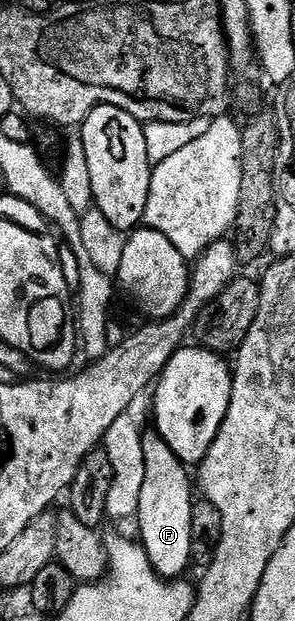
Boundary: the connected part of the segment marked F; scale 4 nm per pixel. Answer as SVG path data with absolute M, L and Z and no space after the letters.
M150 429L143 434L142 444L144 445L144 486L142 492L140 492L140 505L138 506L138 514L136 516L136 524L138 523L138 531L142 536L140 536L140 542L142 548L148 553L148 559L152 561L152 565L156 569L158 575L162 576L163 579L167 581L173 581L179 577L185 576L187 573L186 566L191 566L192 563L192 509L196 502L196 487L192 482L192 475L188 472L187 464L180 461L180 457L176 457L176 453L172 453L172 449L168 449L168 445L162 440L158 435L157 430Z

